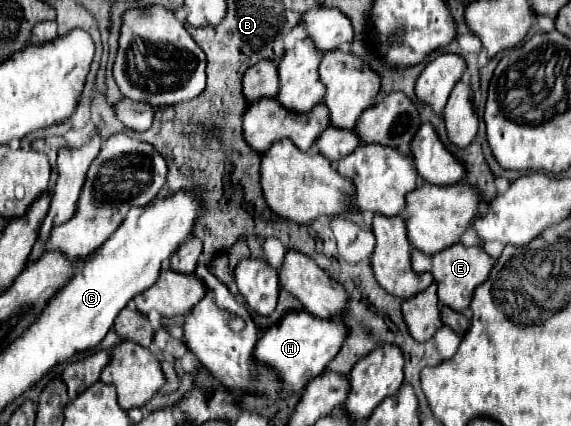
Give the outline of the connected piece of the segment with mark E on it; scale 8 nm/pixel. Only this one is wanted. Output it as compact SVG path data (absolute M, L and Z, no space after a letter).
M456 243L456 245L448 247L446 251L440 251L440 253L434 253L434 255L424 255L418 249L412 251L412 267L414 267L414 271L430 271L434 275L434 279L438 281L438 297L440 297L440 301L444 305L452 307L454 311L460 311L460 313L468 309L474 289L488 279L488 273L494 267L494 263L496 261L478 245L466 247L462 243Z

